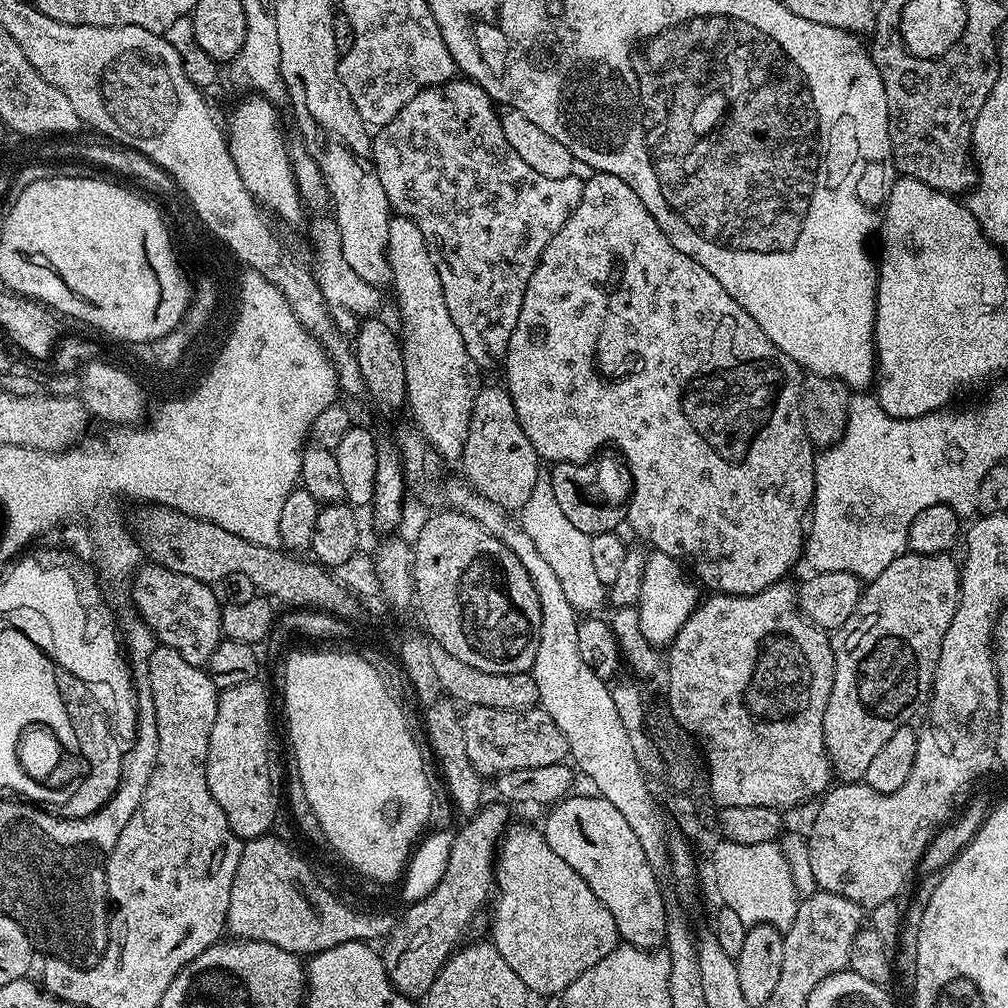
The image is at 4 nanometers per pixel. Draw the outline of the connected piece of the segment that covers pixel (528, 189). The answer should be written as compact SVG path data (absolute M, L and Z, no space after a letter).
M453 78L445 84L433 88L424 88L390 122L375 129L372 136L372 161L378 170L378 182L382 182L382 190L386 190L388 207L395 215L410 218L422 230L422 238L430 250L430 258L434 258L434 266L438 270L438 278L442 278L442 294L446 294L446 310L450 310L450 318L454 318L454 326L458 326L458 334L462 334L462 346L466 346L470 358L480 369L499 369L504 362L504 355L510 346L510 334L514 334L514 326L518 326L518 310L522 310L522 298L526 298L526 286L530 282L530 274L540 260L542 250L562 230L566 218L574 214L578 202L582 202L584 180L573 174L566 178L542 178L538 170L534 170L528 163L522 162L518 154L514 154L514 146L506 142L506 134L502 134L502 122L497 105L482 90L482 86L467 78Z

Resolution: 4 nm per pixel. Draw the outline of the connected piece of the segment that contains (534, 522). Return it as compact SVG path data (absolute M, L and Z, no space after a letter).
M542 474L534 482L534 490L530 490L530 498L526 498L523 508L518 512L518 523L526 530L526 535L534 542L538 554L546 560L550 570L558 574L558 582L562 582L562 590L570 606L576 608L580 614L596 614L600 607L606 604L606 586L598 579L592 555L590 542L592 537L587 536L578 526L573 526L566 518L566 514L558 506L554 495L554 486L547 475Z

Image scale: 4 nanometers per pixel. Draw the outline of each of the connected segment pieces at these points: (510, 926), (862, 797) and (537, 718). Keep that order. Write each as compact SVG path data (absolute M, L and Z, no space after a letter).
M513 823L505 831L498 845L498 859L494 865L494 888L500 891L496 900L496 913L492 916L492 936L490 943L496 947L498 954L506 958L510 970L522 978L529 993L536 992L541 998L556 996L574 978L586 974L590 966L602 962L610 950L620 943L620 935L614 922L614 914L602 906L598 894L586 886L584 879L571 866L562 862L546 842L539 827L531 828L528 824Z
M840 782L823 793L819 804L820 809L812 820L812 829L806 832L810 870L814 870L817 889L850 898L850 902L865 910L897 899L908 875L917 871L920 860L916 854L924 853L923 848L920 848L922 842L906 840L904 834L900 834L900 792L894 790L890 794L882 794L870 790L870 786L862 782Z
M474 706L473 708L468 708L463 713L460 725L462 726L462 738L466 742L466 758L470 758L470 766L474 766L474 770L481 778L488 778L488 776L489 778L495 778L501 776L504 772L509 772L510 770L526 770L530 766L554 766L555 764L563 764L569 759L566 734L562 734L562 730L558 730L558 722L554 722L554 718L550 718L550 714L546 714L544 709L539 706L535 708L524 708L520 712L518 710L498 710L490 706Z

